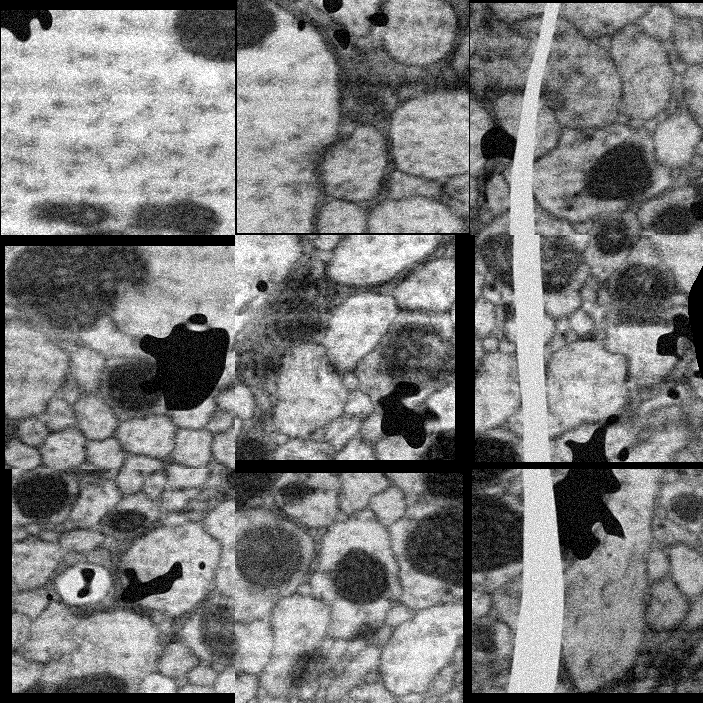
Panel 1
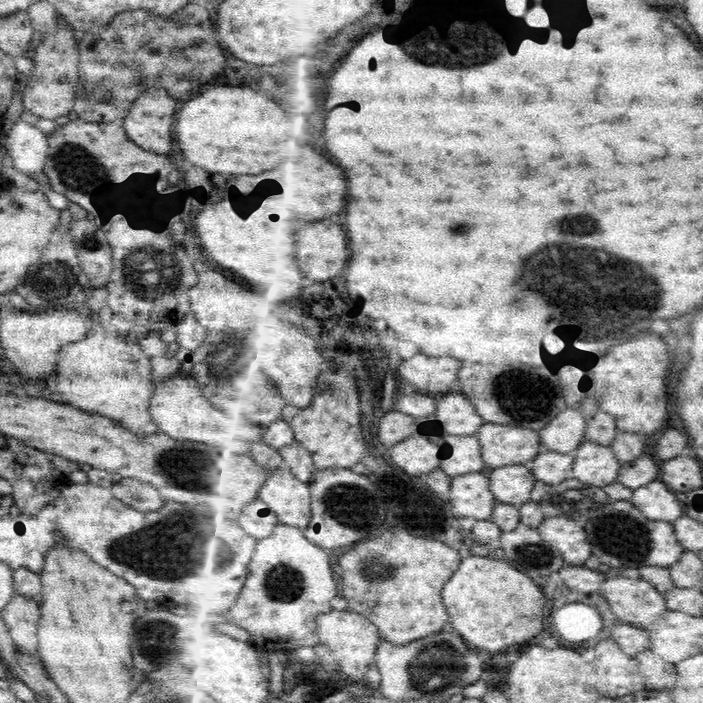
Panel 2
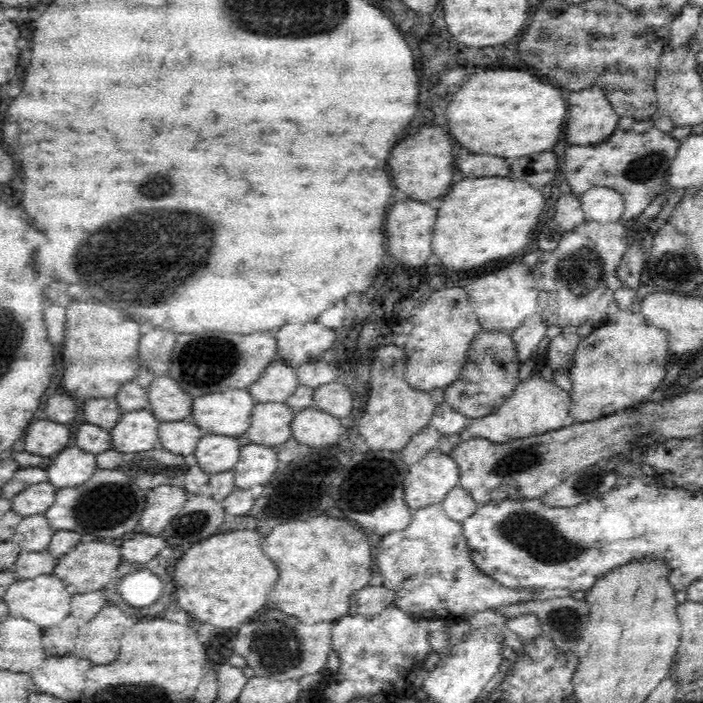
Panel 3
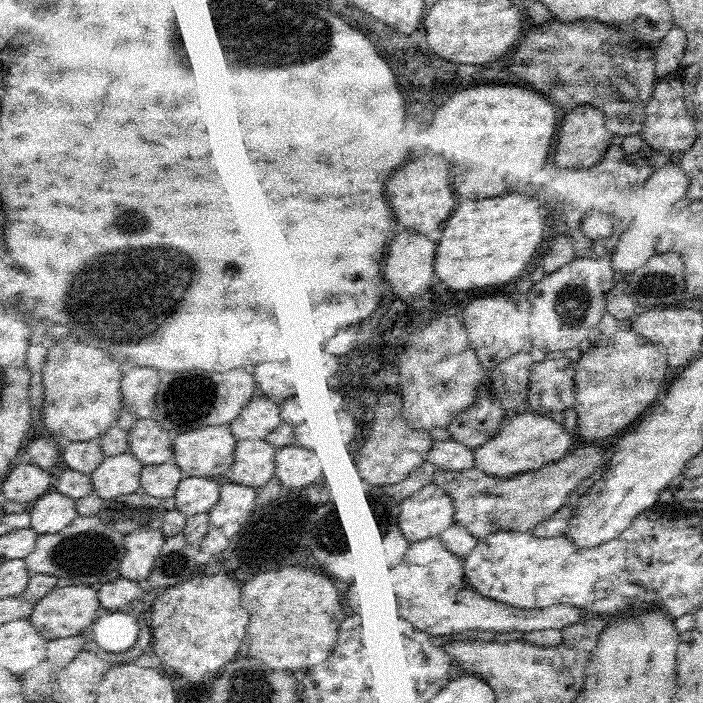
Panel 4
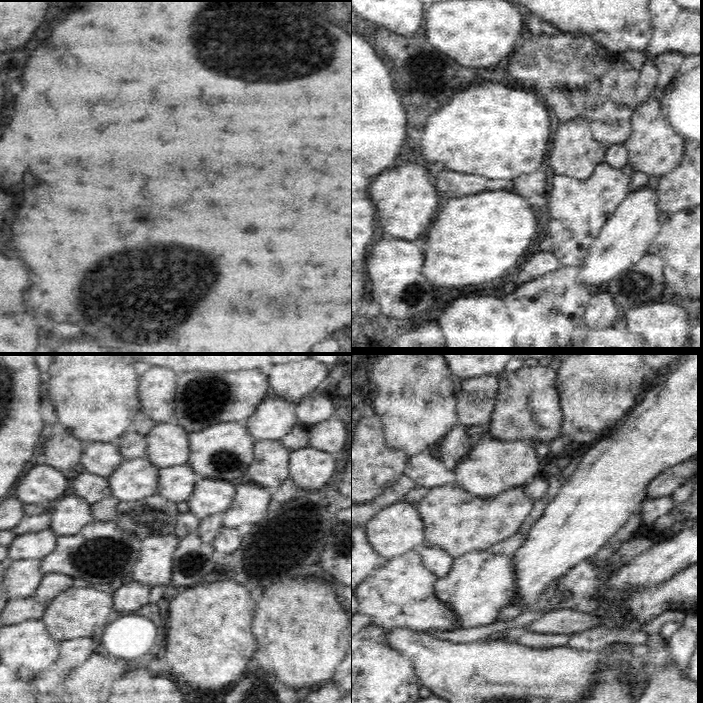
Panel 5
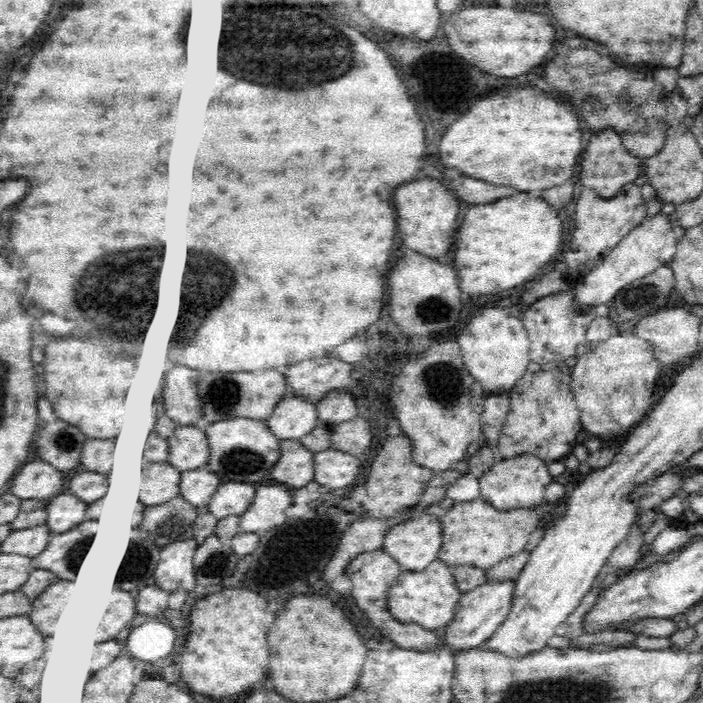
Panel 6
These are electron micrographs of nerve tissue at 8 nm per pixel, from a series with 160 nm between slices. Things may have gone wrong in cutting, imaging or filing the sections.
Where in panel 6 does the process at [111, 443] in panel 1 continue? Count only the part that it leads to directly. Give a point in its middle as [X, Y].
[196, 485]

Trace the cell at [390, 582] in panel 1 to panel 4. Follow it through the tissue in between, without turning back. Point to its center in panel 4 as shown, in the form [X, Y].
[431, 590]

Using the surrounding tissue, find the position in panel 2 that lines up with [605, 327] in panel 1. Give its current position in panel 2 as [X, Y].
[90, 322]

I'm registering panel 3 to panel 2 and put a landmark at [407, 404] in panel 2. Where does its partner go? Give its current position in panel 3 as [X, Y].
[315, 372]

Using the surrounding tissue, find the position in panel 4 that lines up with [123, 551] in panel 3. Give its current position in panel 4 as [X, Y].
[96, 591]

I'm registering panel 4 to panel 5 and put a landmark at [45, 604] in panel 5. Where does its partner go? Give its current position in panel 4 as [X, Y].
[36, 607]

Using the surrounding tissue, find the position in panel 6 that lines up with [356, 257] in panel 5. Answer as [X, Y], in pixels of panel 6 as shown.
[369, 264]

